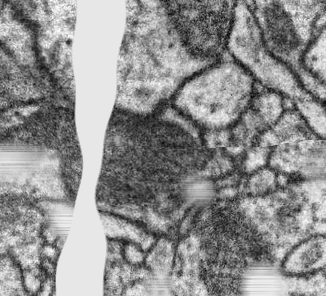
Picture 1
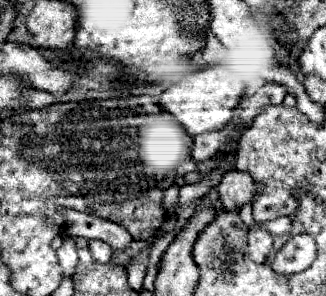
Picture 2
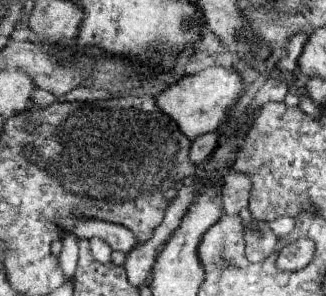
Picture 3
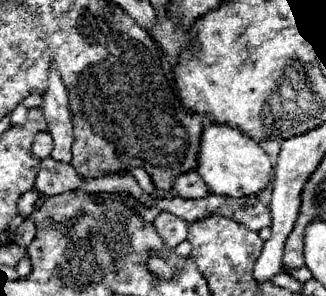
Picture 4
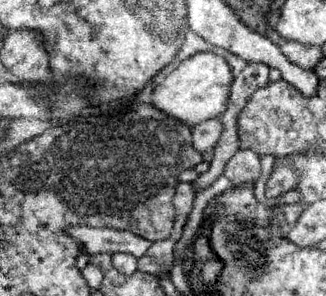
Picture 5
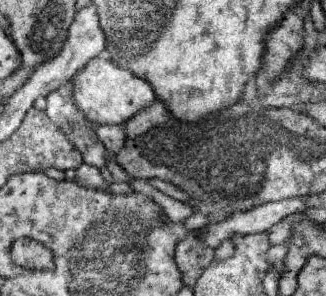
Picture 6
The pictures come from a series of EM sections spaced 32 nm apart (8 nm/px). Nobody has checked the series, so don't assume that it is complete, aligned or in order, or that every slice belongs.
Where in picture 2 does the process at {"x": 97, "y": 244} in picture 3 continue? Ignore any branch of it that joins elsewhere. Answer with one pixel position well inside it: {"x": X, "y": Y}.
{"x": 102, "y": 253}

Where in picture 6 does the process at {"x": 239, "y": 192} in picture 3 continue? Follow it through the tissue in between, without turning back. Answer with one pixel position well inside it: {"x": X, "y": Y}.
{"x": 86, "y": 176}

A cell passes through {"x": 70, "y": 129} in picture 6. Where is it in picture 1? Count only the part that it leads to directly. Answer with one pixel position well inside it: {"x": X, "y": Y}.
{"x": 266, "y": 110}

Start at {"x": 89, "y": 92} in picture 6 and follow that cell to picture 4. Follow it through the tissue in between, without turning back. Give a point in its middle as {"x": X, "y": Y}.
{"x": 230, "y": 164}

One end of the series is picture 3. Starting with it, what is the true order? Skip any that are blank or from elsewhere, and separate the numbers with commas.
3, 2, 5, 4, 1, 6

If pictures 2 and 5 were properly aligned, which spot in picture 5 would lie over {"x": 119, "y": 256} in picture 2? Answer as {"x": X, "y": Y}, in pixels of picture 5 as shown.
{"x": 144, "y": 263}

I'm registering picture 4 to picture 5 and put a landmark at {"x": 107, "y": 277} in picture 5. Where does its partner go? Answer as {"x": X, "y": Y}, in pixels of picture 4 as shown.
{"x": 23, "y": 132}

